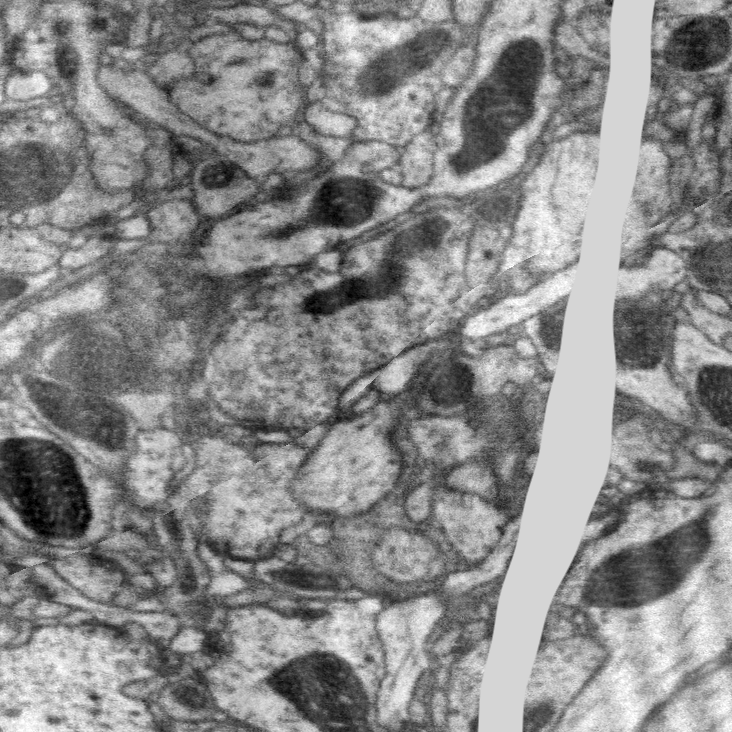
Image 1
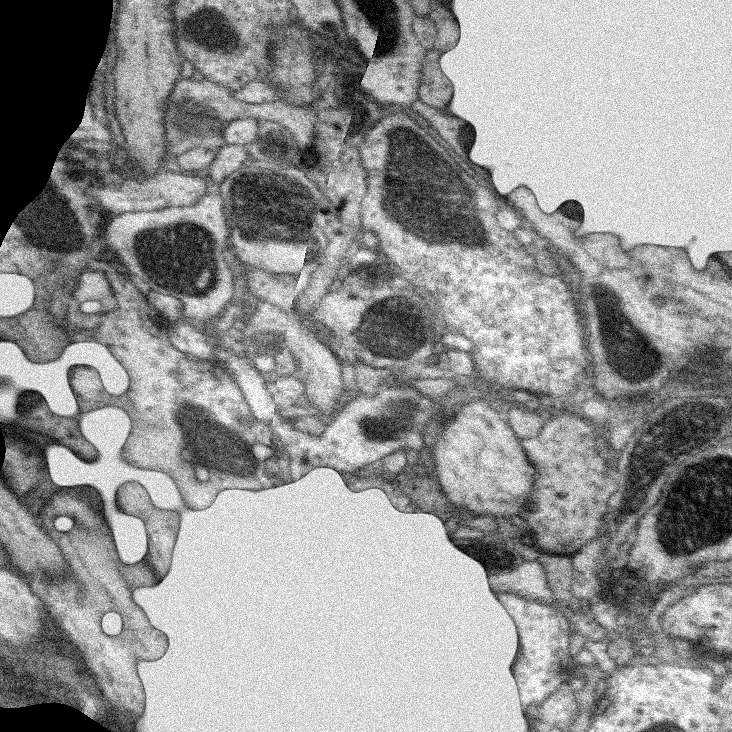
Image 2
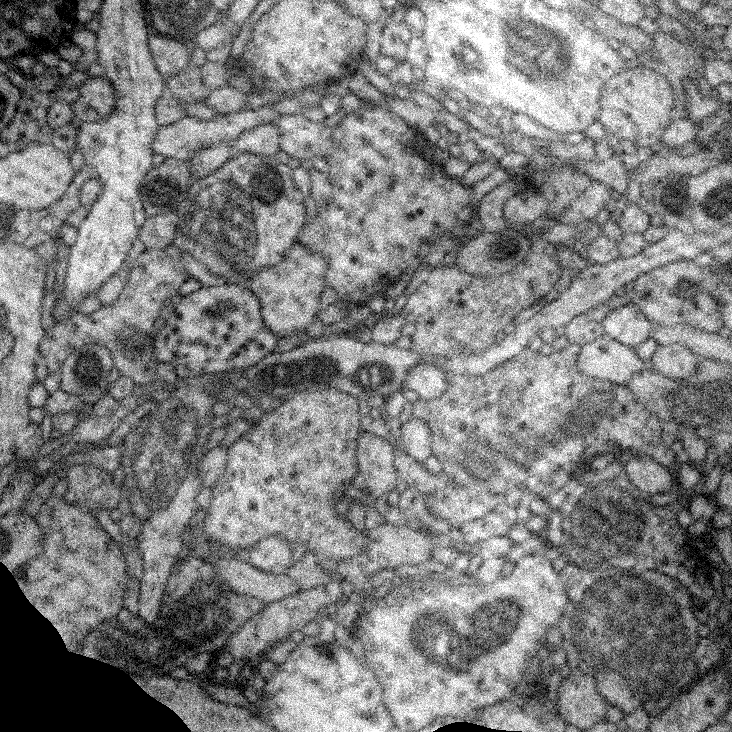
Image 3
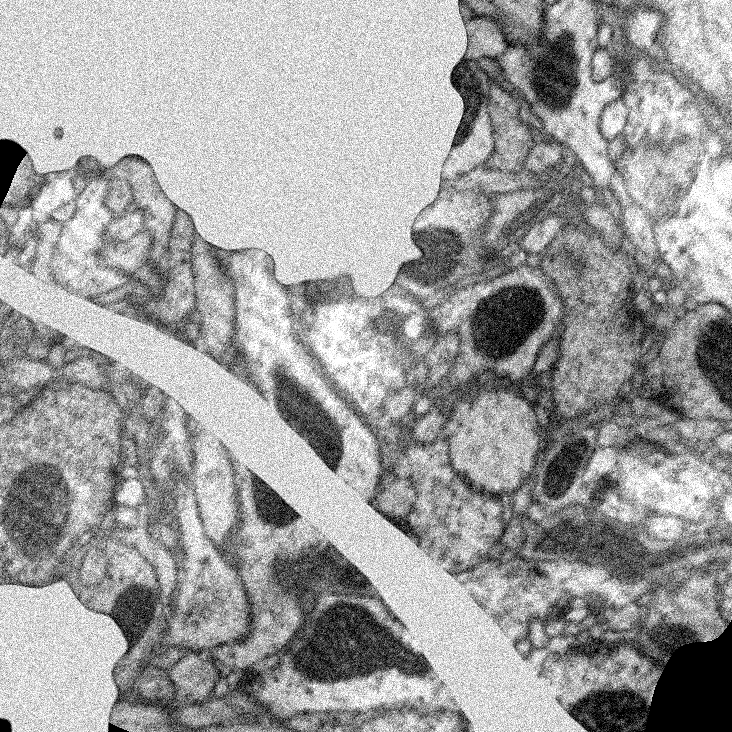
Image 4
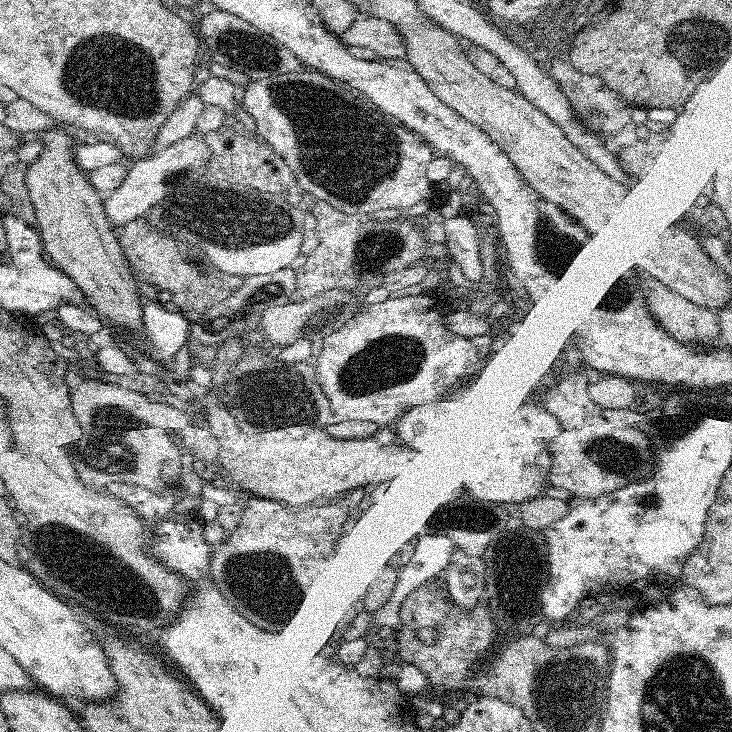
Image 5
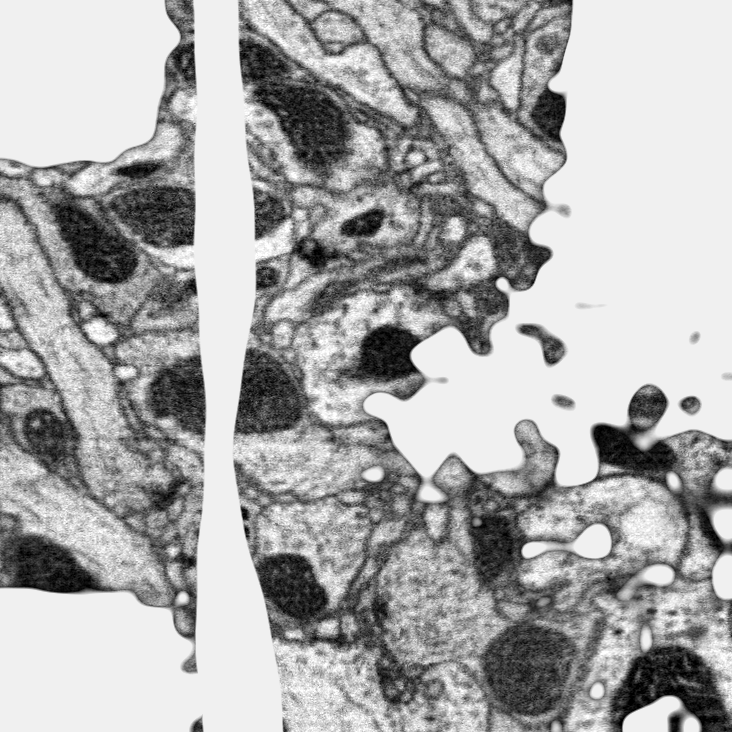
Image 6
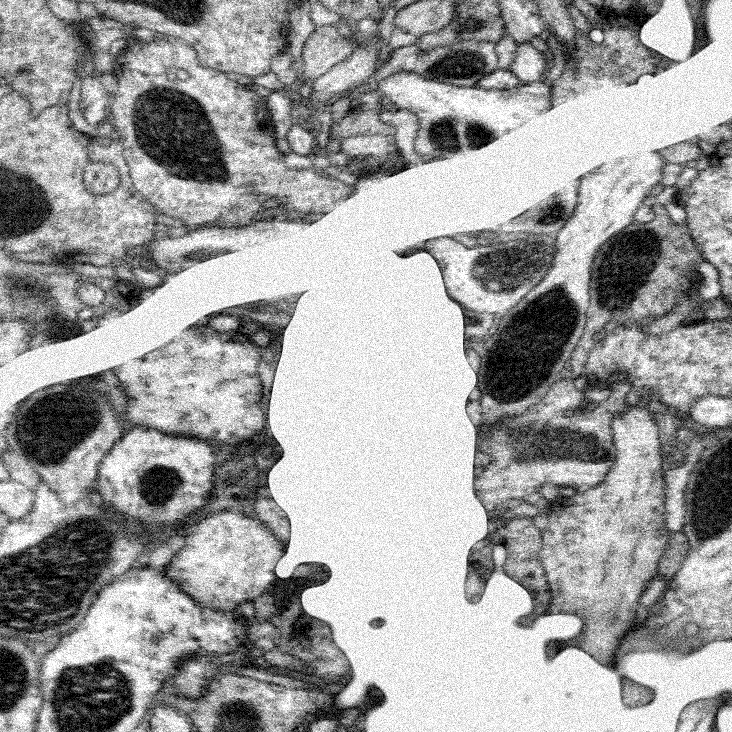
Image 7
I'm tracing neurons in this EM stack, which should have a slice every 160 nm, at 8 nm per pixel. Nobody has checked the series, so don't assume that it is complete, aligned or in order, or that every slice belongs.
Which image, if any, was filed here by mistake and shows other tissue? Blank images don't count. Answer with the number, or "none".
3

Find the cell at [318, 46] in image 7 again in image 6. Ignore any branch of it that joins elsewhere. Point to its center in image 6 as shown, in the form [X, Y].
[455, 55]

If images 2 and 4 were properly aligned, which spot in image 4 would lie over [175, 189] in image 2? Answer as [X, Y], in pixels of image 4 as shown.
[499, 23]

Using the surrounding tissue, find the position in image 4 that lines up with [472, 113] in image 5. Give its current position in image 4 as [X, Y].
[228, 277]

